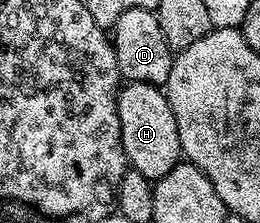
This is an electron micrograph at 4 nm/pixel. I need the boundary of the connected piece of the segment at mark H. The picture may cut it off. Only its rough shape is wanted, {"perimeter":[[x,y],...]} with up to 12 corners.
{"perimeter":[[122,84],[128,168],[156,183],[182,164],[164,88]]}

